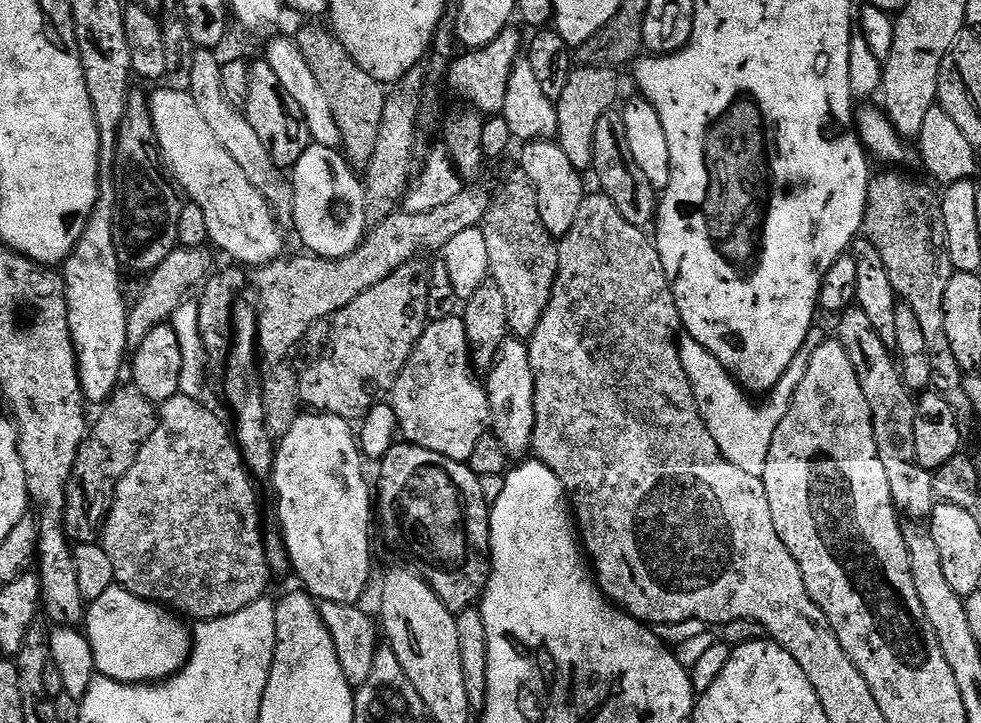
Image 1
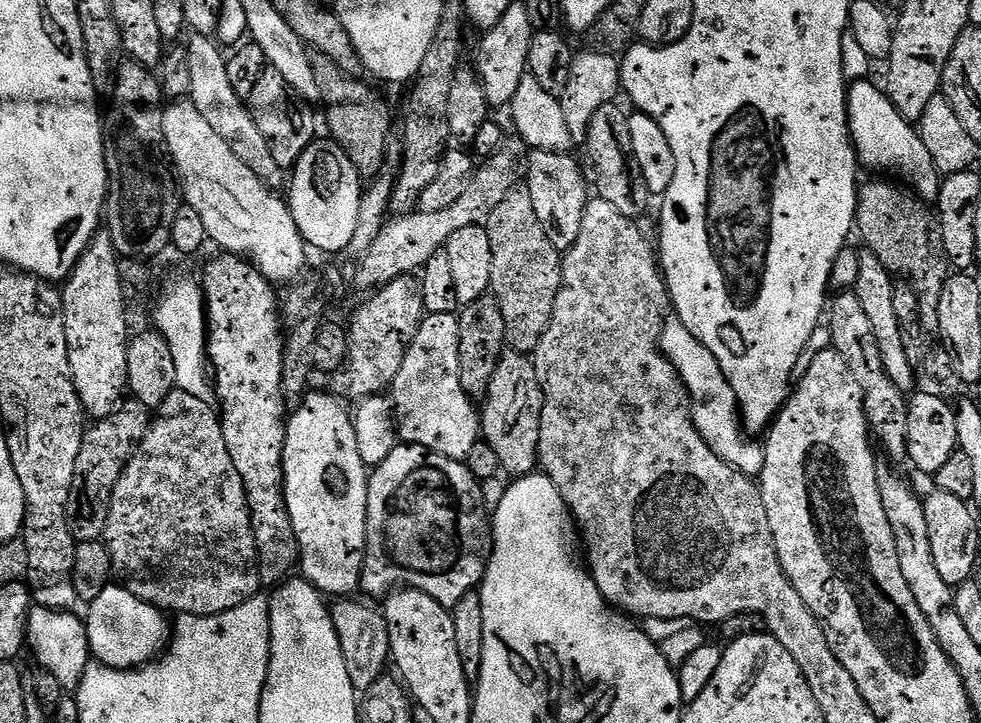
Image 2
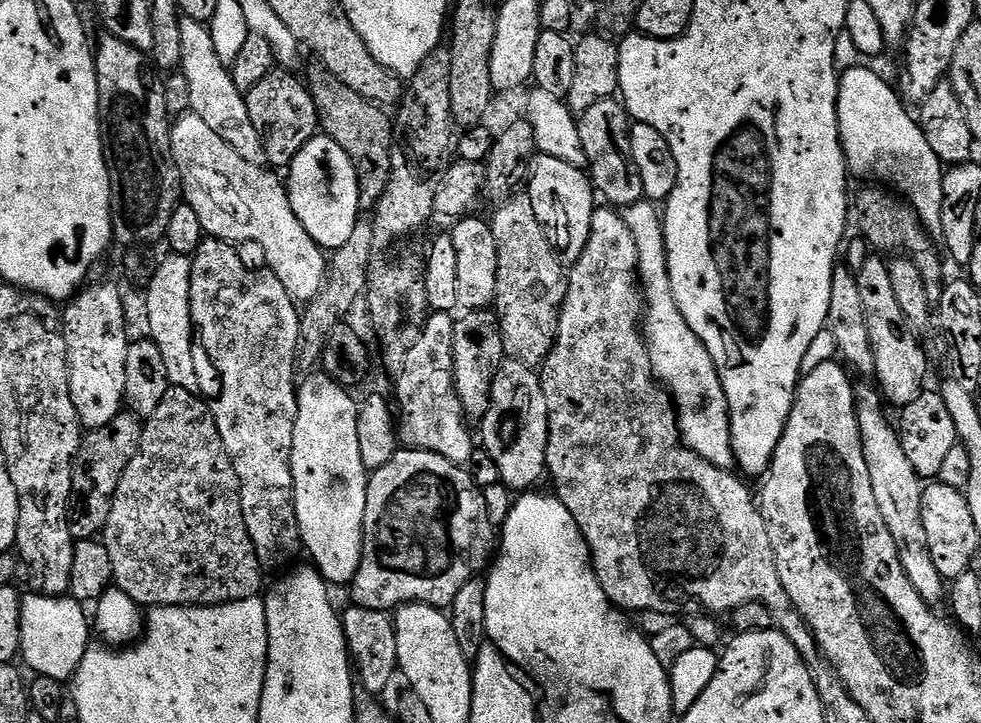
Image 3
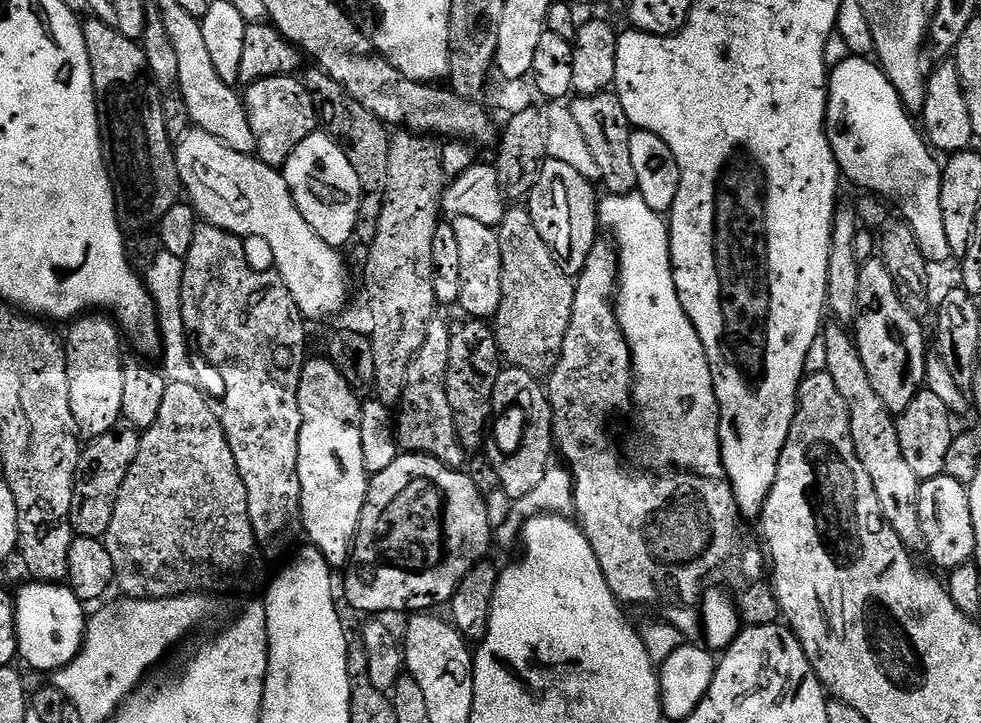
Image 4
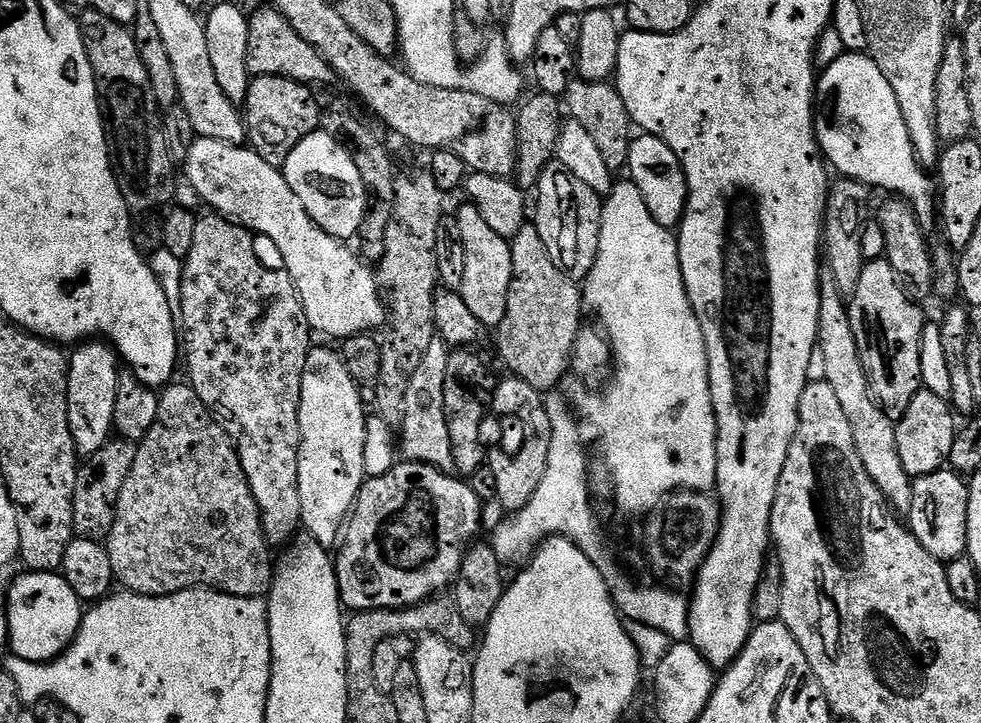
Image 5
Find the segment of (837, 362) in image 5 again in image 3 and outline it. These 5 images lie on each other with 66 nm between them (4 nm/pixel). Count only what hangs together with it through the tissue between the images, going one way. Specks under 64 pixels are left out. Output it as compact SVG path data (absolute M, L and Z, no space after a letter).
M860 383L855 385L855 390L862 454L866 458L866 470L870 470L870 486L874 486L874 502L878 502L882 522L886 522L886 530L890 538L894 538L894 546L898 546L898 558L902 562L902 570L906 570L906 578L910 578L910 586L914 586L914 590L918 590L918 594L928 604L943 605L946 600L946 582L934 566L934 554L930 554L930 542L926 542L926 529L922 526L922 494L925 490L922 477L914 470L914 466L910 466L910 461L906 458L906 450L902 450L897 425L893 421L891 424L887 414L884 413L886 406L879 391L875 387L867 388L866 385Z

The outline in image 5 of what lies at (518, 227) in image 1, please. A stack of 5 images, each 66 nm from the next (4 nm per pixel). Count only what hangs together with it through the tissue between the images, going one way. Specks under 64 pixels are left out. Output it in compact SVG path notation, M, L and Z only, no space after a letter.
M525 223L524 228L511 237L510 243L514 274L510 282L510 298L506 302L506 318L502 318L494 330L496 352L511 375L517 376L522 382L530 382L530 386L537 388L541 394L548 394L559 389L556 387L563 382L564 375L570 372L574 364L572 355L582 327L582 288L577 281L566 278L558 266L554 266L554 258L550 258L550 250L546 250L546 242L542 242L542 234L538 234L535 223Z

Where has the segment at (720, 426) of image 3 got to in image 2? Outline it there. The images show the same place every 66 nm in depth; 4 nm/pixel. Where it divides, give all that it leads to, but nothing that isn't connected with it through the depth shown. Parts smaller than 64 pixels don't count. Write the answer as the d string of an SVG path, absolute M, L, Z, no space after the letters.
M675 318L664 321L664 329L660 335L660 349L664 351L665 358L672 363L680 381L686 386L688 397L692 399L692 420L696 423L696 429L700 431L704 441L710 446L710 450L714 450L714 454L718 454L718 458L722 458L722 462L726 462L731 468L736 468L742 474L753 478L759 477L760 471L764 469L764 449L759 443L756 445L752 441L755 439L746 435L742 427L740 406L736 403L736 395L726 374L722 374L714 354L710 354L710 350L706 350L706 346L702 346L702 342L698 342L698 338L690 334L690 330L686 330L684 323Z

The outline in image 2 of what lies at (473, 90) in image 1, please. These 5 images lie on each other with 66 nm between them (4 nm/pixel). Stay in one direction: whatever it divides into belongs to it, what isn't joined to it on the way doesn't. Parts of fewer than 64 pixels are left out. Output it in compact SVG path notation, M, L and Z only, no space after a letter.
M523 2L512 3L510 10L502 14L500 21L481 35L484 37L481 38L480 49L476 52L474 71L480 77L486 98L493 109L509 107L514 94L518 94L518 82L522 82L528 67L533 35L530 14Z

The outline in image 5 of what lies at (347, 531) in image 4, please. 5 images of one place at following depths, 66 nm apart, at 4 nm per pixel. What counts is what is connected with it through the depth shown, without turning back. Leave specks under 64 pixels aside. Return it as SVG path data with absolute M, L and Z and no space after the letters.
M313 347L306 358L306 370L302 374L300 395L300 457L298 458L298 494L302 498L300 523L307 535L314 537L323 548L335 549L338 537L356 502L356 496L365 482L362 466L362 446L366 446L368 416L364 412L364 400L360 397L361 385L346 370L346 362L339 351L332 348Z

